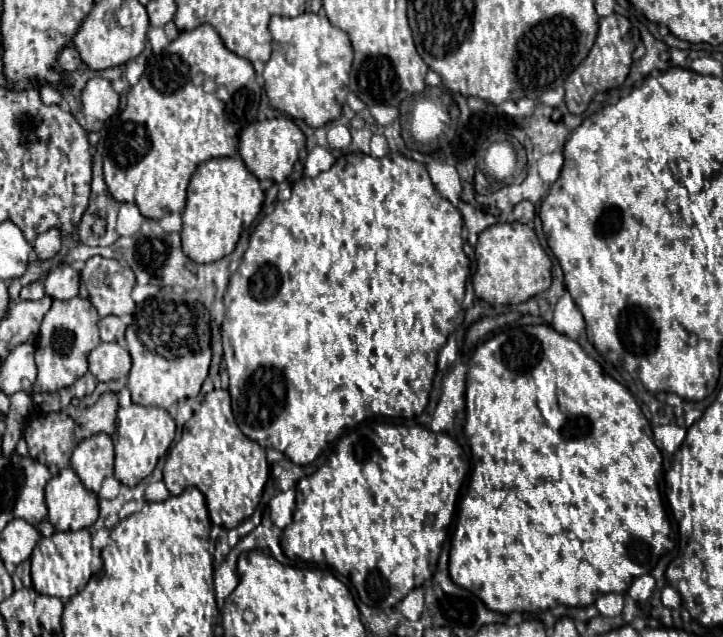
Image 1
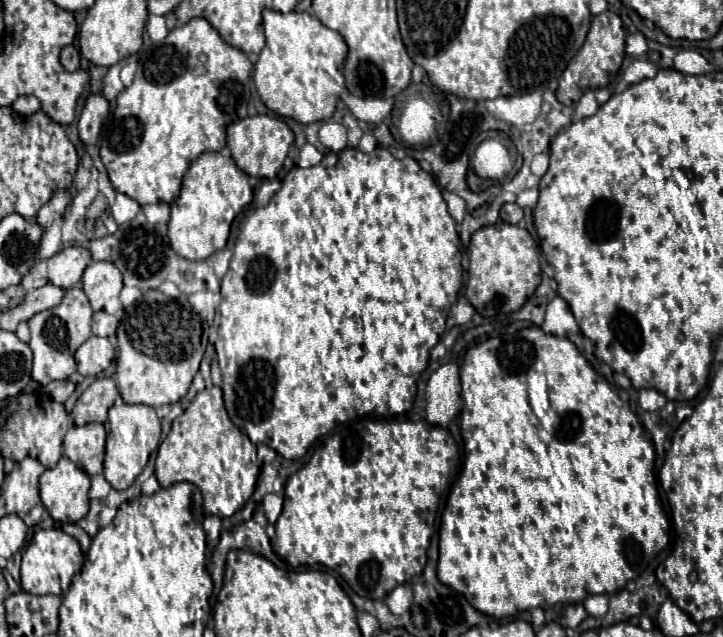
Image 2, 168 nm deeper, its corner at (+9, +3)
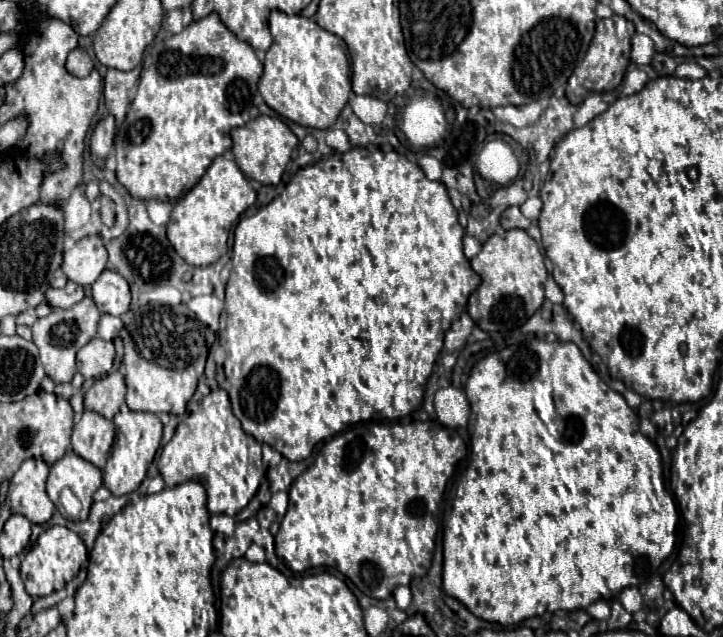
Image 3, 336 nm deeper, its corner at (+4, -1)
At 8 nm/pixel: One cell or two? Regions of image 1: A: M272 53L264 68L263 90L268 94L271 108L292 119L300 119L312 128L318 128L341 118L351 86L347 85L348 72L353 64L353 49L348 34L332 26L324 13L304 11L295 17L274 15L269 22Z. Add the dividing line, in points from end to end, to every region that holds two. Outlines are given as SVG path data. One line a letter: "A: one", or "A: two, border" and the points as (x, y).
A: one

